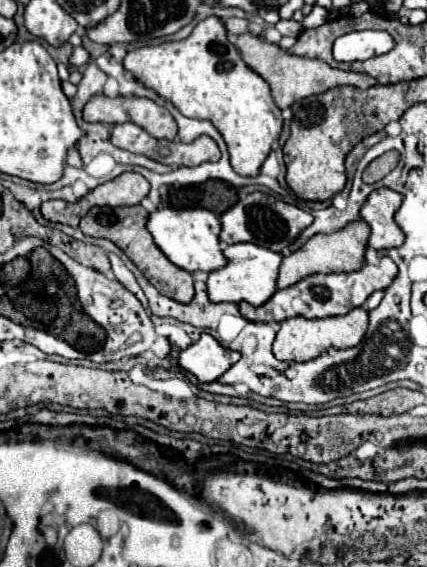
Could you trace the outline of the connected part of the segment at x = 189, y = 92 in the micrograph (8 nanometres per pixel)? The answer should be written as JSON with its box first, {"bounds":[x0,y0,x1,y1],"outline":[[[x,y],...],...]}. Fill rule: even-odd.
{"bounds":[124,16,283,176],"outline":[[[210,16],[198,22],[186,40],[130,50],[124,58],[124,68],[144,86],[170,100],[184,116],[210,120],[228,144],[234,172],[258,176],[262,162],[277,143],[283,119],[270,96],[268,82],[242,62],[220,18]]]}

